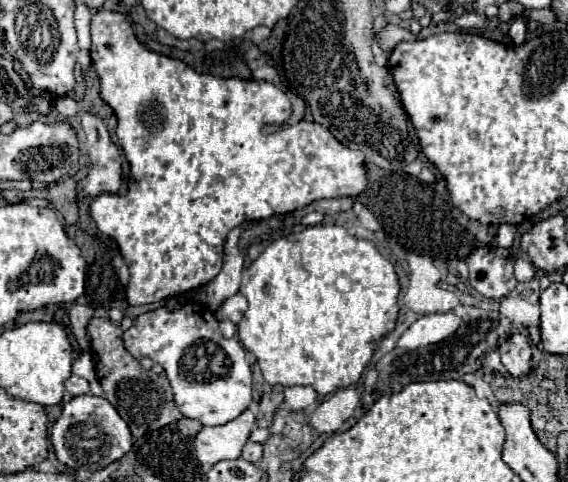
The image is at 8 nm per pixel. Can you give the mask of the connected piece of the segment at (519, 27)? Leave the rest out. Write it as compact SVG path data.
M522 17L517 18L510 26L508 34L515 45L526 41L527 26Z

